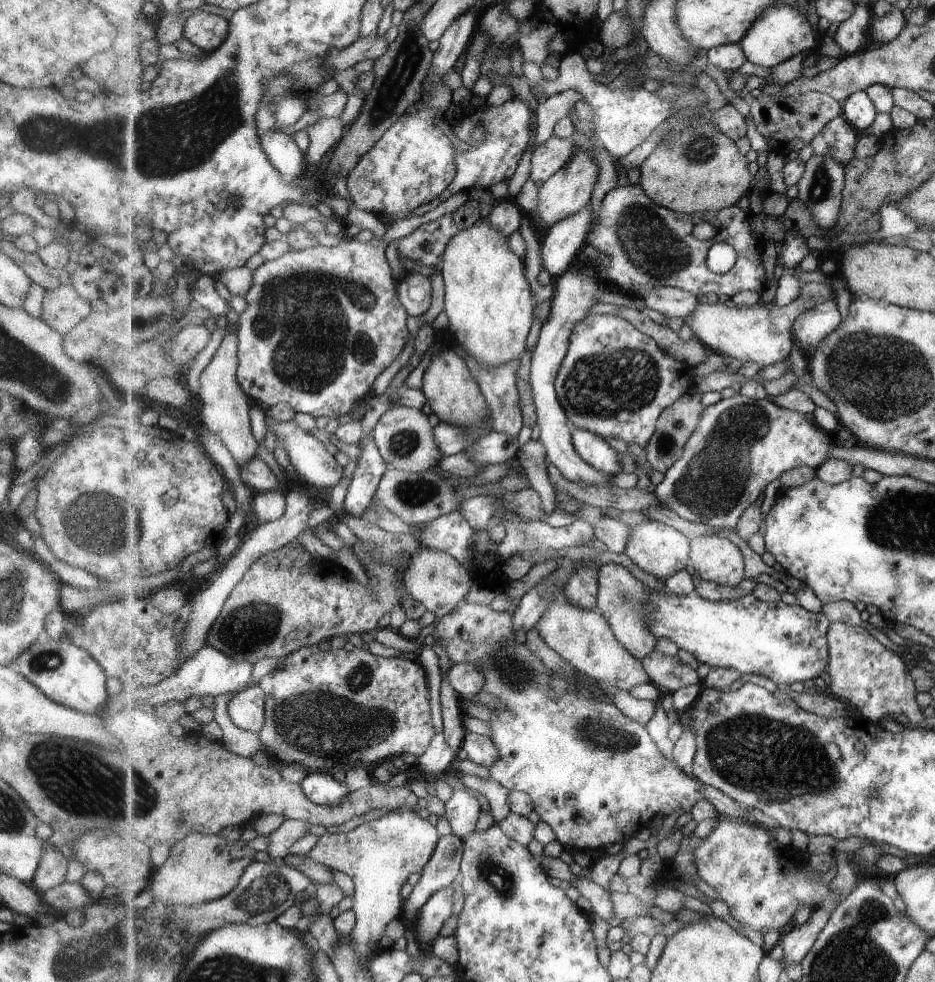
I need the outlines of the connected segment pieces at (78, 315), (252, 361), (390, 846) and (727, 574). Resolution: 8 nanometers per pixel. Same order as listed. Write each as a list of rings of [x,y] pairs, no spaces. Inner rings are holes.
[[[60,285],[45,290],[39,308],[39,320],[51,330],[64,335],[95,307],[95,304],[80,297],[71,285]]]
[[[458,192],[442,201],[440,205],[424,215],[415,215],[408,219],[399,219],[393,224],[385,223],[385,236],[383,236],[383,241],[374,238],[372,241],[366,243],[357,238],[353,238],[351,240],[345,240],[345,242],[341,241],[336,247],[318,245],[315,248],[311,246],[311,248],[303,251],[291,248],[289,252],[286,252],[278,259],[267,261],[265,264],[257,267],[252,287],[245,296],[247,308],[242,314],[239,314],[236,324],[236,331],[240,338],[240,343],[238,344],[238,357],[240,358],[238,381],[241,389],[253,402],[259,402],[259,404],[265,408],[271,408],[286,403],[297,413],[306,413],[314,418],[329,417],[332,419],[338,419],[341,418],[341,416],[345,416],[345,414],[353,409],[355,402],[365,400],[367,396],[372,396],[375,380],[385,372],[385,368],[389,368],[389,366],[397,360],[397,356],[403,352],[403,348],[405,348],[407,342],[409,342],[407,318],[409,318],[410,314],[399,300],[398,284],[400,283],[400,278],[396,279],[395,276],[393,276],[393,270],[389,269],[389,262],[387,262],[387,256],[385,256],[385,248],[387,248],[389,242],[409,236],[423,223],[428,223],[429,221],[434,221],[445,216],[448,212],[452,212],[461,205],[464,205],[467,200],[467,192]]]
[[[402,808],[386,813],[379,820],[362,823],[346,834],[325,833],[308,852],[314,862],[323,864],[351,877],[355,892],[352,910],[356,925],[350,932],[354,950],[364,964],[371,965],[372,958],[380,952],[380,943],[389,922],[402,916],[403,907],[399,891],[411,874],[422,875],[438,849],[440,834],[437,828],[417,814],[416,810]]]
[[[706,535],[691,540],[691,545],[691,570],[697,571],[701,580],[729,587],[738,586],[745,581],[745,558],[739,546],[735,546],[731,540],[719,538],[716,535]]]

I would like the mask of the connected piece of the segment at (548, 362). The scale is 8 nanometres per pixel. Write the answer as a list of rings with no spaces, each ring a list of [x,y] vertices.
[[[588,261],[582,264],[572,264],[560,277],[555,278],[556,287],[552,298],[550,316],[542,325],[536,347],[532,354],[532,371],[530,387],[537,406],[539,439],[545,444],[547,455],[552,464],[569,478],[569,481],[581,485],[610,485],[614,475],[607,475],[590,466],[574,448],[574,429],[570,426],[570,419],[565,413],[556,392],[556,378],[565,355],[569,352],[571,337],[578,322],[587,318],[591,308],[599,304],[597,294],[610,291],[610,285],[603,282],[598,273],[598,266]]]

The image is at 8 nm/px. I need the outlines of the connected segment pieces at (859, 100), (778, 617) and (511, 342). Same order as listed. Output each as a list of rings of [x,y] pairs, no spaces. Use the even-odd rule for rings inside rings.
[[[866,91],[855,92],[842,103],[842,116],[861,134],[881,116]]]
[[[652,592],[654,602],[646,609],[648,625],[655,637],[664,637],[678,649],[692,653],[698,663],[712,669],[724,667],[742,674],[762,675],[776,685],[807,682],[821,676],[830,666],[828,633],[832,621],[824,613],[813,613],[799,605],[789,606],[785,602],[765,603],[753,594],[732,602],[714,602],[702,598],[696,592],[691,595],[657,594]]]
[[[488,216],[479,219],[474,225],[451,238],[444,254],[441,273],[445,284],[445,304],[441,320],[445,322],[446,328],[454,335],[457,343],[483,367],[498,367],[520,359],[527,348],[532,318],[537,316],[537,304],[531,292],[531,284],[525,276],[525,260],[511,250],[509,237],[496,227]]]

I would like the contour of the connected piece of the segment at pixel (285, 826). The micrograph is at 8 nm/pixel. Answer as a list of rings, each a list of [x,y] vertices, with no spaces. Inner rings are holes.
[[[285,819],[279,829],[268,837],[267,852],[272,859],[283,860],[289,855],[289,848],[308,833],[309,823],[301,820]]]

